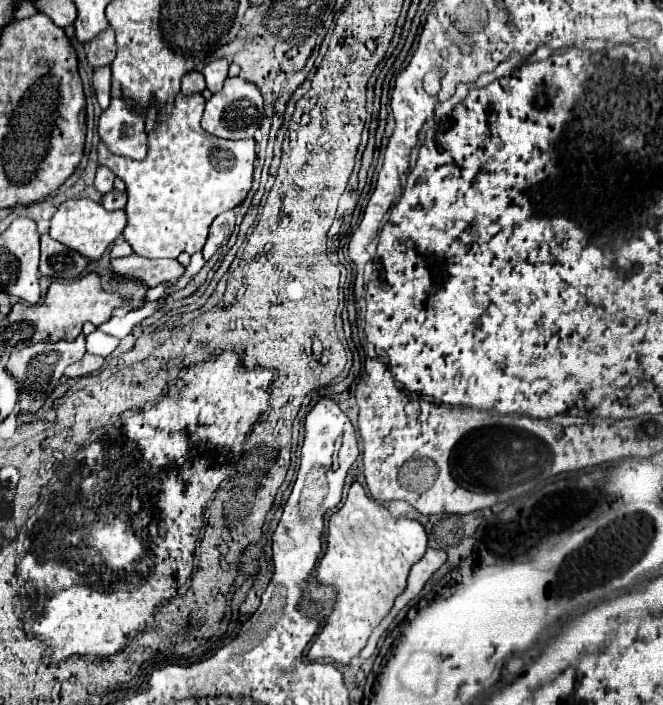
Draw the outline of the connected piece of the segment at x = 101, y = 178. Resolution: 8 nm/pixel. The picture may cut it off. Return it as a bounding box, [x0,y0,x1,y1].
[94,166,116,194]

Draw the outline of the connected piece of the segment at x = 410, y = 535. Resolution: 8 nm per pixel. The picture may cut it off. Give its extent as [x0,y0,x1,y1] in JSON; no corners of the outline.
[308,482,424,664]

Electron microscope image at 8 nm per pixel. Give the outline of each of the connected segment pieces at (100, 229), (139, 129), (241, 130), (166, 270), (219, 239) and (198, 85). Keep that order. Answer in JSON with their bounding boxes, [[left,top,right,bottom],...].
[[50,200,126,260],[98,98,146,160],[202,78,264,138],[112,254,184,286],[202,210,234,260],[182,72,206,96]]

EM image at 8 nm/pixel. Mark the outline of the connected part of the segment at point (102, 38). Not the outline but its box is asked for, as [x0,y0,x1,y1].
[88,28,116,66]

